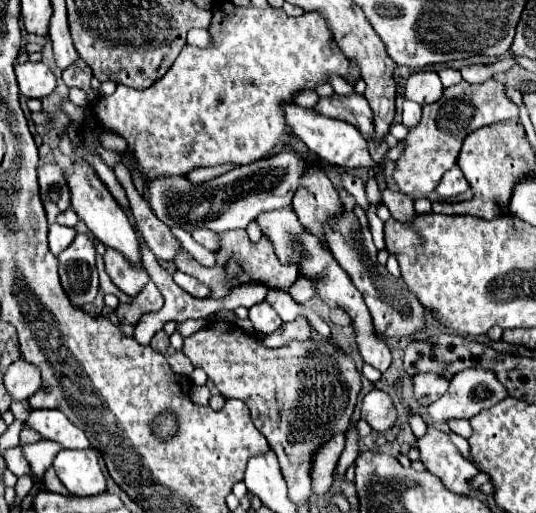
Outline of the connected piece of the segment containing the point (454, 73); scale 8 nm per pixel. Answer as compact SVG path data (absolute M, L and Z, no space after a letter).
M447 67L447 69L441 69L439 71L439 77L441 77L441 81L443 81L443 85L445 87L451 87L451 85L457 85L457 83L461 83L461 73L457 71L457 69L451 69L451 67Z

